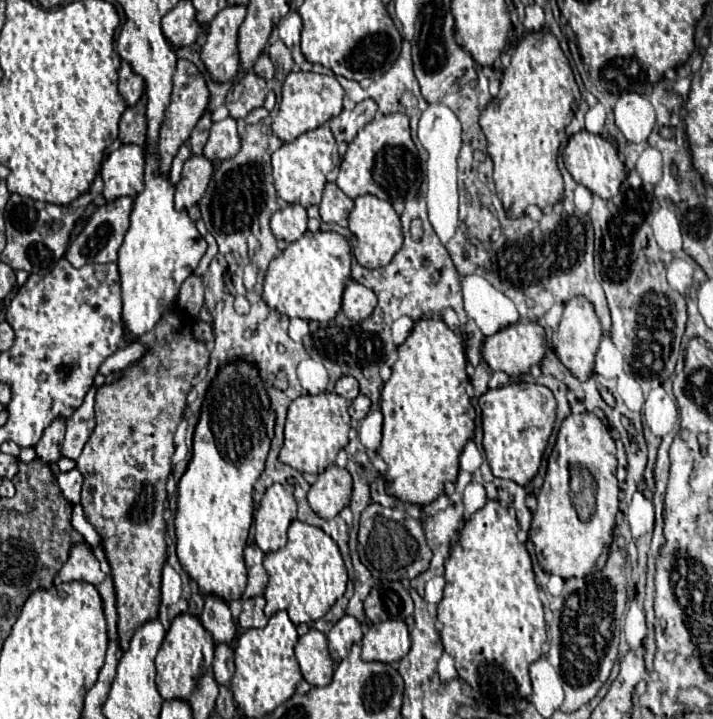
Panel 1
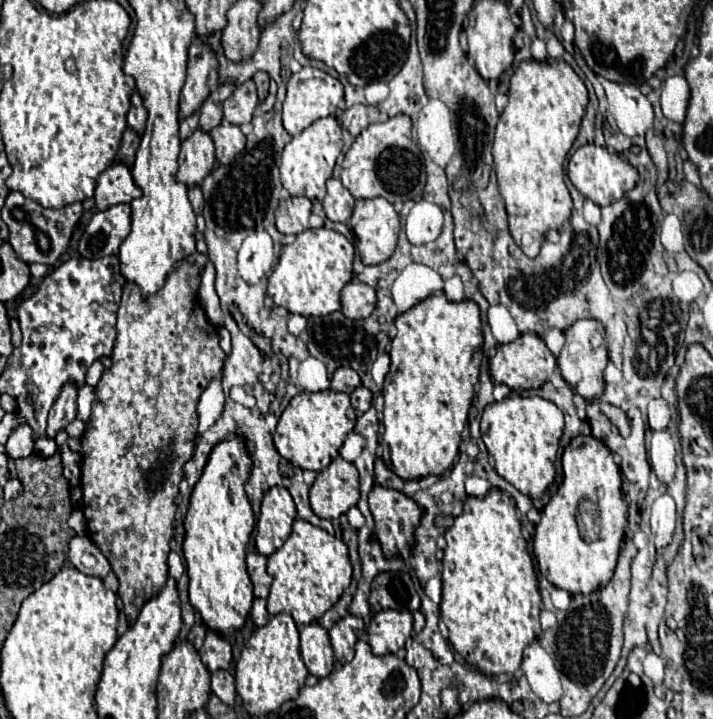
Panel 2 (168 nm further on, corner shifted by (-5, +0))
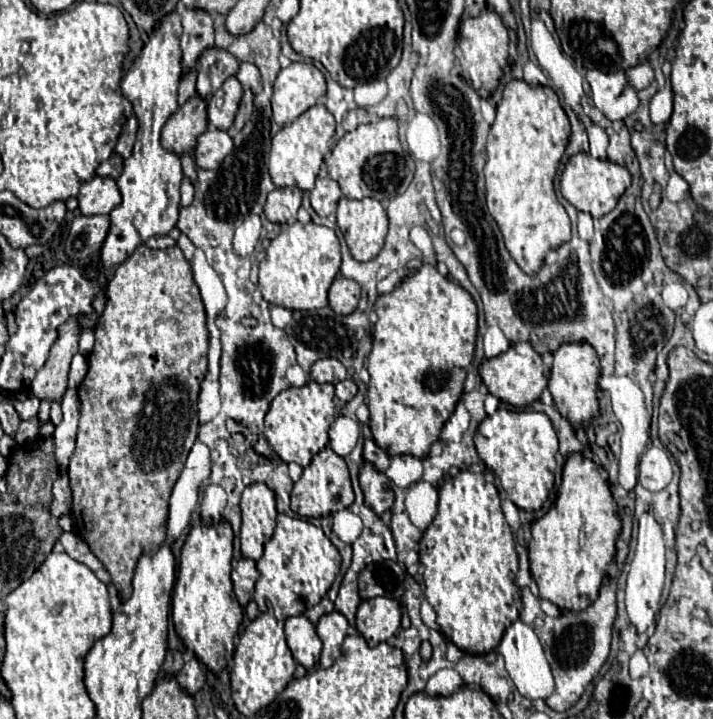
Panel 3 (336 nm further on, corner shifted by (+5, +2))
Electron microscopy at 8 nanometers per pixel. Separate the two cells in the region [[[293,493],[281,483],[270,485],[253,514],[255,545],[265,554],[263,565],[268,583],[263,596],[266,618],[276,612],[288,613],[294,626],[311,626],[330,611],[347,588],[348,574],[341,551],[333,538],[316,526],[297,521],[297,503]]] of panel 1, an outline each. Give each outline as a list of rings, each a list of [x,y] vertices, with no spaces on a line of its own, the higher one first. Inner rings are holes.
[[[281,483],[270,485],[253,514],[256,527],[255,545],[264,554],[286,546],[288,526],[297,519],[297,503],[293,493]]]
[[[292,521],[287,530],[286,546],[265,554],[263,565],[268,575],[263,594],[266,618],[278,611],[286,612],[294,626],[311,626],[314,621],[324,617],[345,594],[349,580],[341,551],[333,538],[321,528],[303,521]]]

